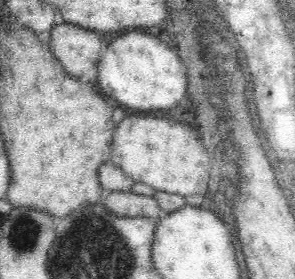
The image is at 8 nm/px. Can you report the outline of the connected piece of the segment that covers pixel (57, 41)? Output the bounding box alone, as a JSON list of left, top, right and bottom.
[49,19,103,78]

